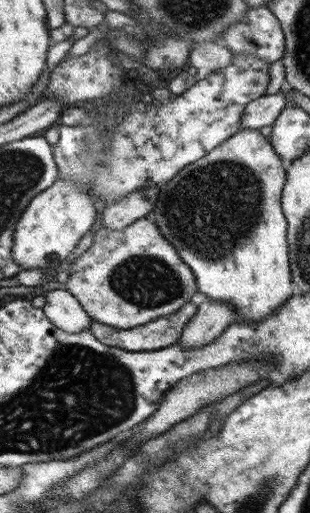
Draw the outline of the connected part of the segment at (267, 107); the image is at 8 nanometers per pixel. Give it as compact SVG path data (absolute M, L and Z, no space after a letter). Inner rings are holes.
M284 86L278 93L263 96L250 101L240 118L239 131L243 129L261 129L275 122L287 105L290 88Z

